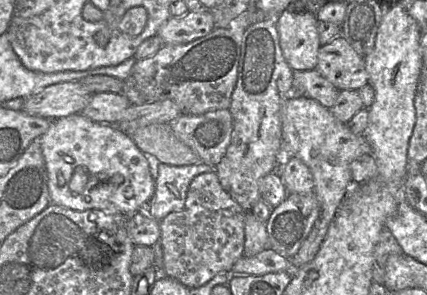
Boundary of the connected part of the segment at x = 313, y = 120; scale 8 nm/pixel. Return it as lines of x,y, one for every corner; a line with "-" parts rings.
290,95
283,106
282,143
285,156
299,158
313,175
313,191
320,206
319,216
297,253
290,259
292,270
298,269
314,259
326,236
346,193
353,185
350,163
357,157
371,153
363,134
354,134
347,123
341,123
318,101
302,96

